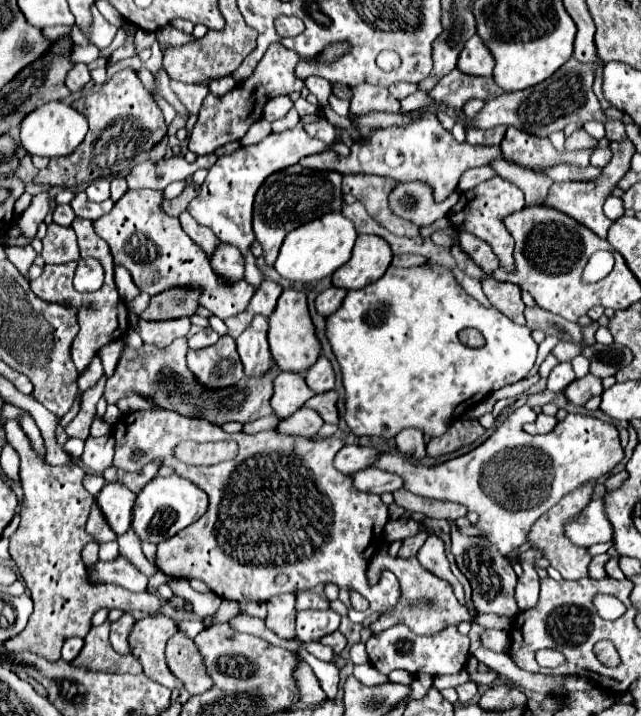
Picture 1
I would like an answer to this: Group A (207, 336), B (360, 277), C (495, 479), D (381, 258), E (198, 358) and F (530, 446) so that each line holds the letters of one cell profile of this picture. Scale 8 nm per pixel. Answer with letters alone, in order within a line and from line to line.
A
B D
C F
E

